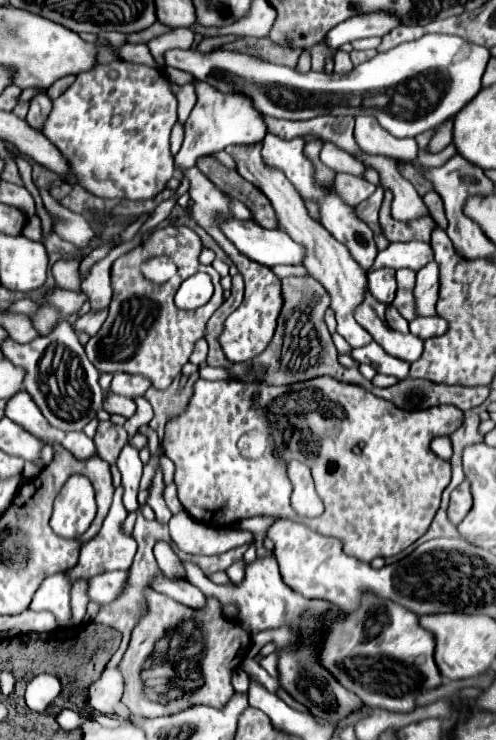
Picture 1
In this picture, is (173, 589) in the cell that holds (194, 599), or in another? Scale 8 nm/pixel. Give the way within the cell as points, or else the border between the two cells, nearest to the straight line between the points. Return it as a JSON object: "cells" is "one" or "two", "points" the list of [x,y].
{"cells":"one","points":[[184,596]]}

